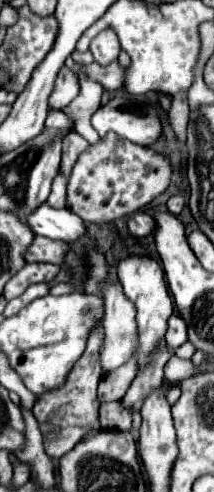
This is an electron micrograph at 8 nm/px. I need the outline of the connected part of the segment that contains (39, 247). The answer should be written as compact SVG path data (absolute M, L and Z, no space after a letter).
M35 236L27 252L23 254L27 262L51 262L51 264L63 264L65 254L69 252L69 246L59 240L49 240L45 236Z

